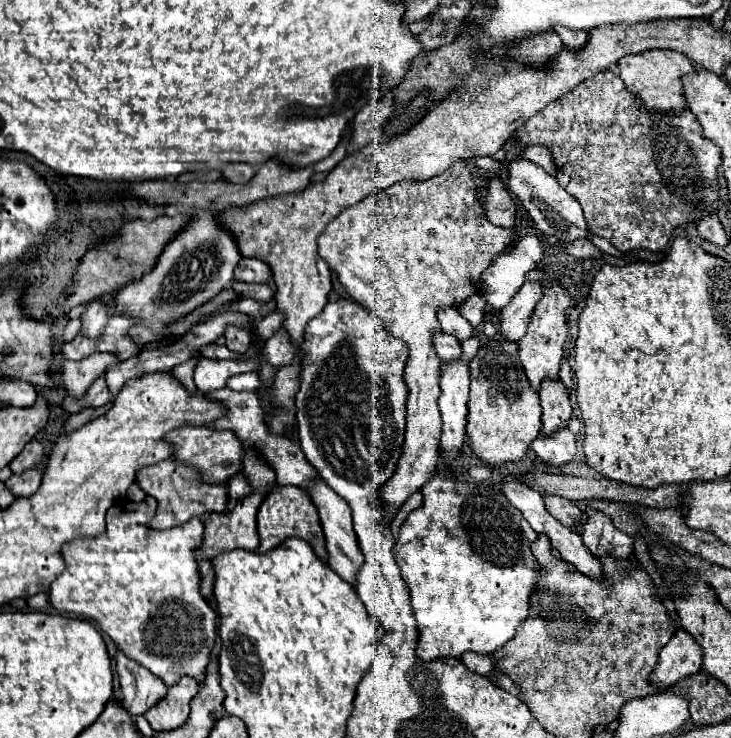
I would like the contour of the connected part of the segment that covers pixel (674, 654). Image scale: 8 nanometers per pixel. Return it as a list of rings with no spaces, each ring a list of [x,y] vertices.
[[[676,627],[674,637],[664,645],[660,651],[660,663],[652,673],[652,685],[664,689],[680,679],[696,673],[702,665],[702,651],[700,643],[688,635],[682,627]]]

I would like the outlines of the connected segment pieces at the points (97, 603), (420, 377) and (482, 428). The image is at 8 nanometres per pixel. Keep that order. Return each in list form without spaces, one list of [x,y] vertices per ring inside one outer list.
[[[150,495],[136,503],[124,499],[112,505],[106,513],[106,533],[88,539],[76,539],[64,545],[66,569],[52,581],[48,597],[54,609],[64,613],[78,613],[94,619],[104,633],[112,637],[120,651],[124,651],[138,665],[146,667],[154,675],[162,677],[168,687],[174,687],[184,675],[198,681],[204,687],[206,667],[212,659],[216,645],[218,613],[200,593],[200,571],[196,549],[202,543],[204,525],[202,519],[190,519],[180,527],[156,531],[148,527],[148,521],[156,513],[156,499]]]
[[[462,159],[460,163],[452,165],[444,175],[436,175],[428,181],[422,181],[422,183],[396,183],[384,191],[378,191],[376,195],[372,197],[366,197],[364,201],[344,209],[328,227],[326,231],[320,235],[320,241],[318,241],[318,247],[320,247],[320,257],[324,257],[330,265],[330,269],[338,275],[338,281],[342,283],[344,291],[356,301],[356,303],[362,303],[366,309],[370,309],[384,325],[384,329],[406,343],[408,347],[408,361],[406,361],[406,383],[410,387],[410,395],[408,395],[408,417],[406,417],[406,439],[404,439],[404,445],[402,445],[402,457],[398,461],[398,467],[396,467],[396,473],[386,481],[384,489],[382,489],[382,501],[384,501],[384,507],[388,509],[388,515],[394,515],[398,511],[398,507],[414,493],[414,491],[420,491],[420,487],[428,481],[428,477],[434,473],[436,469],[436,463],[438,463],[438,445],[440,445],[440,433],[442,433],[442,419],[440,419],[440,409],[438,409],[438,397],[440,397],[440,365],[442,361],[438,359],[436,355],[436,349],[434,349],[434,335],[440,333],[440,325],[438,325],[438,319],[436,319],[436,311],[440,307],[460,307],[468,297],[476,295],[480,291],[480,275],[484,273],[484,269],[492,263],[492,259],[496,255],[500,255],[512,241],[514,241],[514,227],[498,227],[494,223],[488,221],[486,217],[486,209],[478,197],[478,189],[486,189],[488,185],[488,177],[480,177],[476,175],[476,165],[474,163],[468,163],[468,159]]]
[[[504,337],[486,339],[470,363],[470,381],[466,435],[472,451],[492,465],[522,459],[530,443],[540,435],[542,407],[522,371],[518,343]]]

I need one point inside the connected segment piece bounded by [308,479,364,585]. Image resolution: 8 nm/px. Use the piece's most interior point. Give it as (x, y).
(344, 556)

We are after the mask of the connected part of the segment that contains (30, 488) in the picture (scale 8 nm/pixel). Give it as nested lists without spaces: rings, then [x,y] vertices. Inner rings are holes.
[[[30,469],[20,475],[12,475],[6,481],[6,487],[14,493],[14,497],[28,497],[38,491],[40,481],[42,481],[42,473],[38,469]]]

